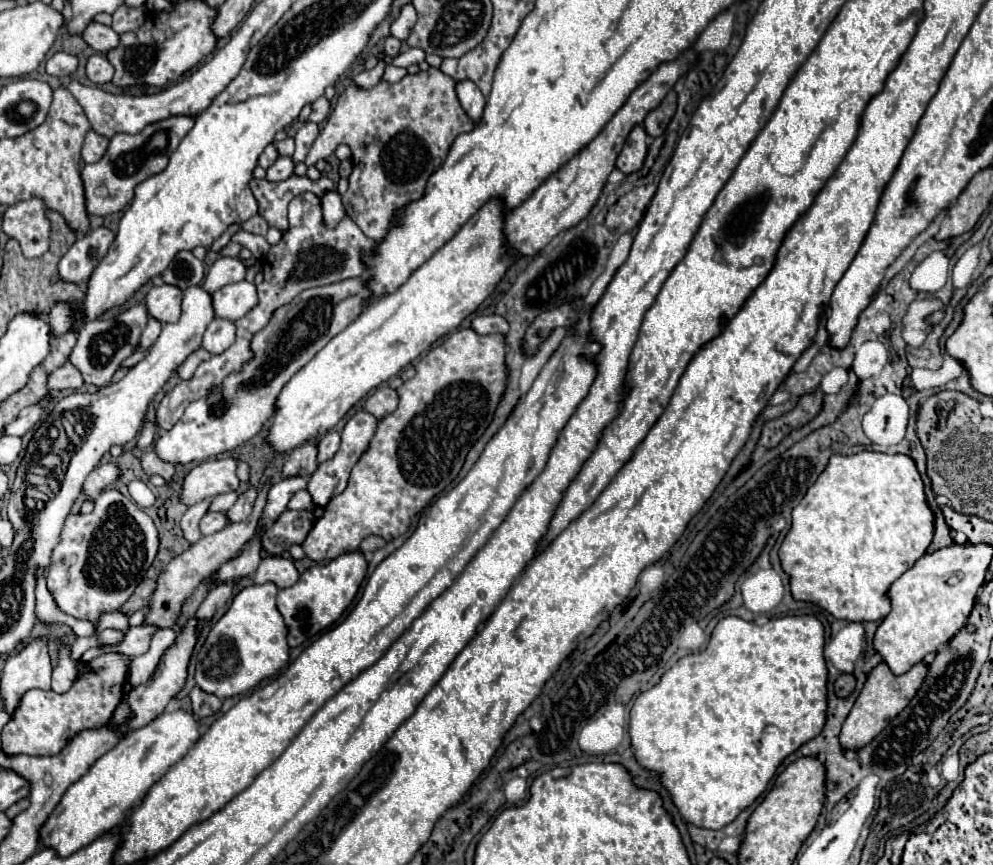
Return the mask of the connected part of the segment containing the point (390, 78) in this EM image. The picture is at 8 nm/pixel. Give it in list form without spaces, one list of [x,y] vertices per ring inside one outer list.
[[[387,64],[385,72],[383,72],[383,80],[387,80],[387,82],[399,82],[405,74],[407,74],[405,68],[397,68],[393,64]]]

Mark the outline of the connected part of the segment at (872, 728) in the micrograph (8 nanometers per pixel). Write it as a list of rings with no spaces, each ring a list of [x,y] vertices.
[[[919,662],[917,666],[913,666],[909,672],[901,674],[901,676],[893,676],[885,664],[877,664],[867,674],[867,682],[865,682],[859,698],[855,700],[855,704],[841,728],[841,734],[839,734],[841,748],[843,750],[859,750],[865,744],[869,744],[885,728],[885,724],[889,720],[893,720],[909,704],[909,700],[921,688],[925,674],[927,674],[927,666],[923,662]]]

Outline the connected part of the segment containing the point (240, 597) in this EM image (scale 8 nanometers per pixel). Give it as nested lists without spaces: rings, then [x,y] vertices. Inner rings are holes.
[[[273,582],[251,584],[235,594],[227,612],[211,628],[197,654],[195,682],[201,690],[219,698],[253,690],[261,680],[277,674],[289,660],[287,626],[275,606],[279,588]]]

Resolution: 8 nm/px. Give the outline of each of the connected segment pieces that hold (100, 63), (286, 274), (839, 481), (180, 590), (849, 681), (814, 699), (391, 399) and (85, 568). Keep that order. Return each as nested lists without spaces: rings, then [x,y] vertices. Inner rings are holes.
[[[93,54],[93,56],[89,56],[89,60],[85,64],[85,72],[93,84],[105,84],[105,82],[111,82],[115,70],[105,56]]]
[[[309,192],[293,198],[293,202],[289,204],[289,230],[283,234],[281,242],[277,246],[271,246],[265,262],[267,266],[263,266],[265,278],[263,282],[257,286],[259,292],[259,302],[253,310],[249,310],[243,318],[239,318],[235,322],[237,326],[237,340],[219,356],[211,358],[205,368],[197,370],[195,376],[191,380],[183,380],[179,382],[159,404],[157,408],[157,424],[161,430],[171,430],[175,424],[175,414],[179,412],[179,406],[183,406],[183,402],[191,398],[191,392],[209,392],[213,386],[219,386],[223,382],[223,378],[231,372],[241,370],[241,366],[251,360],[251,338],[255,332],[259,332],[261,328],[265,328],[265,324],[269,322],[271,314],[283,306],[289,304],[301,290],[305,288],[315,288],[315,286],[325,286],[325,284],[333,284],[333,282],[341,282],[347,278],[355,278],[355,276],[363,276],[365,266],[361,262],[361,250],[373,250],[377,246],[375,240],[367,238],[359,226],[345,216],[333,230],[325,228],[323,224],[323,214],[321,214],[321,200]]]
[[[869,450],[851,456],[833,454],[817,482],[809,486],[805,498],[793,508],[791,530],[779,548],[779,560],[789,576],[795,600],[817,604],[847,622],[883,620],[891,610],[887,588],[925,554],[933,540],[933,530],[933,512],[925,502],[921,476],[909,456]]]
[[[267,484],[259,496],[257,496],[257,502],[255,502],[255,508],[251,512],[251,516],[243,522],[235,522],[235,524],[227,524],[223,530],[211,534],[211,536],[203,536],[199,542],[195,542],[189,550],[185,550],[183,554],[175,556],[165,568],[163,572],[157,576],[155,580],[155,590],[151,592],[151,600],[149,600],[149,610],[145,614],[145,620],[143,624],[151,624],[151,626],[157,626],[157,628],[173,628],[181,616],[181,606],[183,602],[193,594],[193,590],[205,580],[209,578],[223,562],[231,560],[247,542],[249,538],[255,534],[257,530],[257,520],[261,518],[261,512],[265,508],[265,496],[267,496],[267,490],[271,488],[271,484]]]
[[[841,674],[837,680],[835,680],[835,694],[837,698],[847,698],[855,688],[855,678],[851,674]]]
[[[725,616],[717,622],[711,640],[705,650],[687,654],[679,658],[663,676],[661,680],[649,688],[647,692],[641,692],[631,708],[631,722],[629,722],[629,736],[631,736],[631,748],[633,756],[639,766],[653,770],[659,774],[659,784],[669,792],[671,802],[677,806],[679,814],[685,822],[695,824],[699,828],[709,830],[721,830],[729,822],[737,818],[741,810],[751,806],[767,788],[771,778],[777,772],[777,766],[783,762],[785,756],[795,752],[799,746],[815,738],[821,728],[825,726],[827,718],[827,666],[823,658],[823,644],[825,644],[825,632],[821,622],[815,616],[785,616],[785,618],[771,618],[767,624],[757,626],[755,622],[741,620],[737,616]]]
[[[389,386],[377,388],[371,396],[369,396],[369,406],[365,406],[367,412],[373,412],[375,418],[381,420],[381,416],[387,416],[391,412],[397,410],[397,392]],[[381,408],[381,410],[379,410]]]
[[[107,488],[99,494],[95,510],[91,514],[69,514],[61,534],[61,542],[55,546],[51,556],[51,568],[47,572],[47,590],[53,594],[55,604],[61,612],[77,618],[97,622],[101,614],[115,612],[133,594],[143,578],[143,570],[151,566],[159,550],[159,534],[153,520],[119,490]]]

